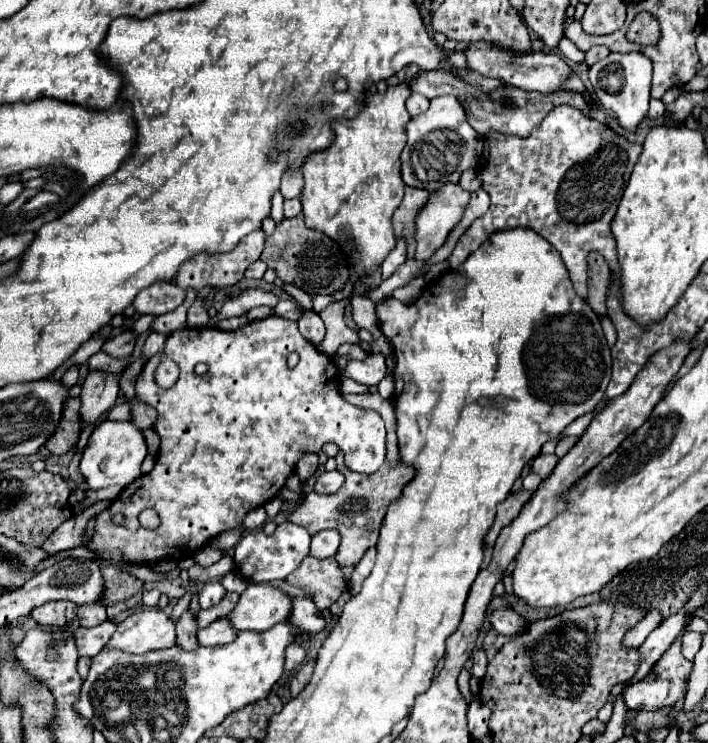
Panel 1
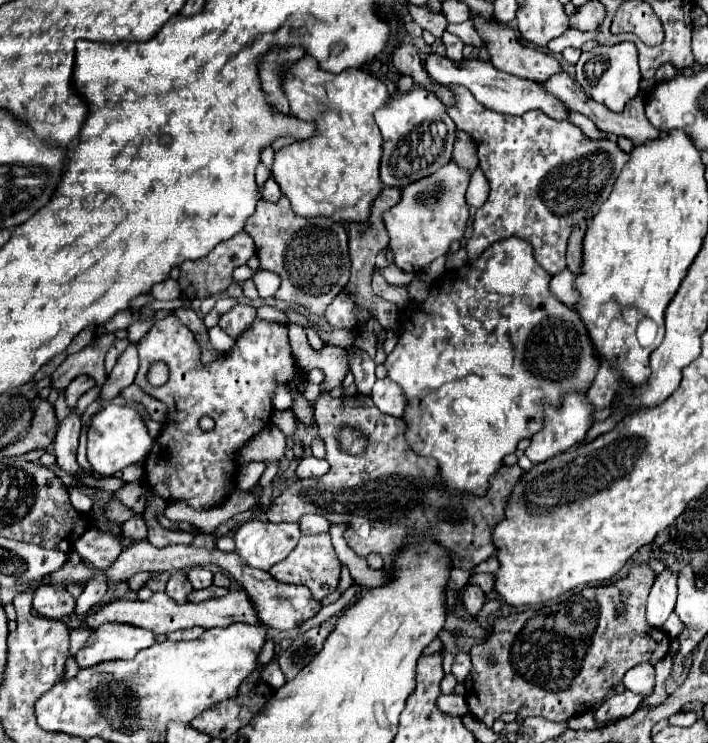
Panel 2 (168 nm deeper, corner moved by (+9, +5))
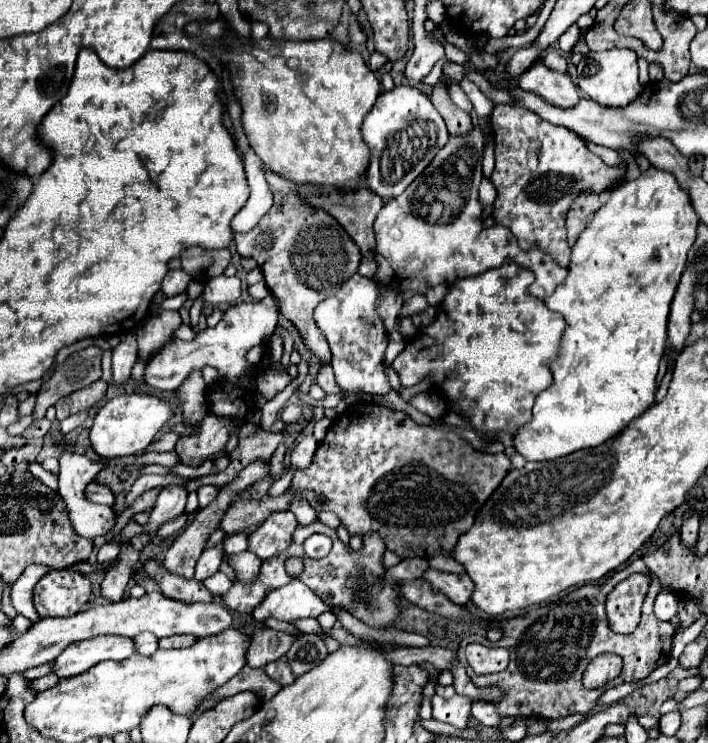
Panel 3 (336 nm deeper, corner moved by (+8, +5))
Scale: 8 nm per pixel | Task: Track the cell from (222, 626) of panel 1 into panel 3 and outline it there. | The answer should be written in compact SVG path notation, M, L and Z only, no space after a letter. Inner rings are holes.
M179 634L179 636L169 636L159 640L159 648L187 648L195 642L197 638L191 634Z

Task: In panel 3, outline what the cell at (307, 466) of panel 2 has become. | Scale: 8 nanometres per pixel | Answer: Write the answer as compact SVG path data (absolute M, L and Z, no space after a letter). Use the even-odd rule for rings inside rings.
M305 436L301 442L297 442L297 446L291 452L291 466L295 470L305 470L311 466L311 460L315 456L317 450L317 442L313 436Z

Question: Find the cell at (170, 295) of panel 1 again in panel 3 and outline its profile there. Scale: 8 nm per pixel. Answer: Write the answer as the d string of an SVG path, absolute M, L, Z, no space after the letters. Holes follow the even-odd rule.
M169 270L167 276L163 278L161 290L165 296L177 296L185 292L189 282L191 282L191 276L187 276L183 270Z

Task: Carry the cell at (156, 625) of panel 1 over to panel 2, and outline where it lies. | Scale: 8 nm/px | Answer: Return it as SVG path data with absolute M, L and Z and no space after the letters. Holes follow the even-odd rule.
M104 624L78 650L76 664L90 668L106 660L132 660L140 650L154 644L154 632L134 628L130 624Z

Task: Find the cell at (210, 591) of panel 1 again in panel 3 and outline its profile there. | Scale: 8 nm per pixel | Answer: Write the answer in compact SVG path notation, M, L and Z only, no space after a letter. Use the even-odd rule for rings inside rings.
M215 546L215 548L209 548L201 554L201 558L197 560L197 566L195 566L195 580L203 582L205 578L209 578L211 574L215 574L219 570L219 564L221 564L221 554L223 554L223 546Z

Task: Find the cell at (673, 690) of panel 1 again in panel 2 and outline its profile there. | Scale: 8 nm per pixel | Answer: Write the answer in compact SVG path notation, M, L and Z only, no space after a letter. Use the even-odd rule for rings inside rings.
M624 690L622 694L614 694L612 698L604 700L600 706L596 706L594 718L596 718L598 724L606 724L610 720L628 718L638 708L638 704L642 702L640 698L642 696L638 696L638 694L630 692L630 690Z

